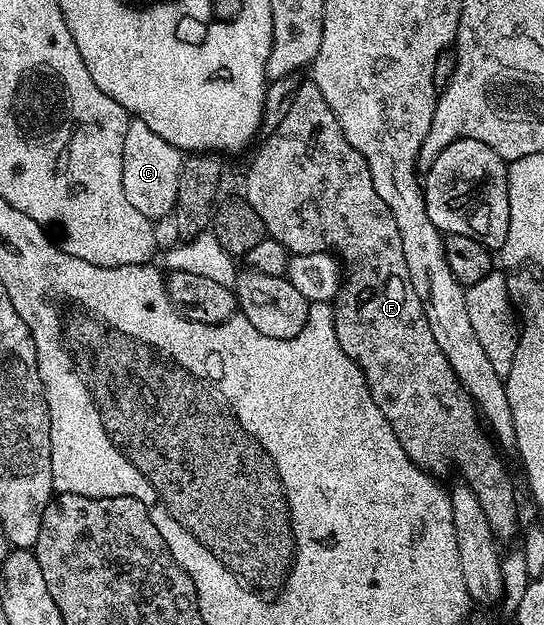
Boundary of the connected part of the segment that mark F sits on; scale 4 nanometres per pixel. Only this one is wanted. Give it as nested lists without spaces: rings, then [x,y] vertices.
[[[302,83],[293,97],[291,107],[287,107],[287,116],[284,117],[283,123],[279,123],[279,127],[275,127],[275,131],[268,133],[264,140],[265,142],[261,146],[259,146],[260,144],[256,146],[256,149],[258,148],[257,154],[254,155],[253,162],[250,163],[249,170],[245,173],[243,200],[251,207],[255,207],[255,215],[259,215],[259,219],[263,219],[266,234],[274,237],[279,243],[283,243],[283,247],[287,247],[290,254],[309,252],[336,254],[343,266],[343,280],[333,305],[335,335],[339,339],[339,347],[343,347],[343,351],[347,351],[349,358],[363,371],[365,382],[371,391],[371,399],[375,399],[375,407],[379,407],[379,411],[383,411],[387,423],[391,423],[391,431],[395,431],[395,439],[399,439],[403,451],[407,451],[410,459],[426,473],[442,475],[441,473],[447,472],[454,465],[461,472],[460,480],[469,485],[471,491],[475,493],[475,497],[479,499],[479,504],[483,507],[484,514],[487,515],[487,520],[496,536],[501,539],[515,536],[517,533],[517,489],[513,486],[513,481],[509,478],[504,463],[501,462],[502,454],[499,452],[494,438],[487,432],[486,426],[478,414],[477,406],[474,405],[468,391],[462,387],[460,379],[455,375],[447,355],[443,355],[443,351],[439,349],[439,343],[435,343],[435,339],[431,335],[431,327],[425,318],[421,300],[411,283],[411,271],[407,271],[407,258],[403,255],[403,239],[399,239],[399,227],[395,227],[395,219],[391,215],[387,203],[383,203],[383,199],[379,199],[379,191],[375,191],[375,183],[371,179],[371,171],[367,167],[363,155],[359,155],[359,151],[355,151],[355,147],[351,147],[351,143],[347,143],[347,139],[343,135],[343,127],[339,127],[339,119],[335,119],[335,111],[331,111],[331,107],[327,107],[327,99],[323,99],[323,91],[319,91],[319,87],[315,87],[311,83]]]

